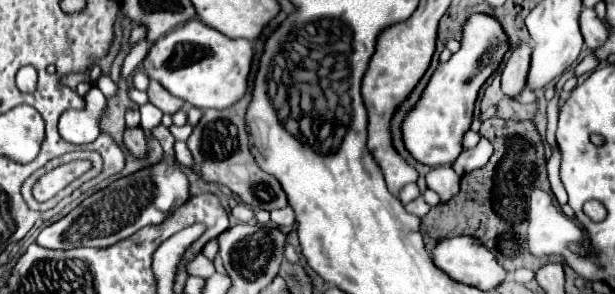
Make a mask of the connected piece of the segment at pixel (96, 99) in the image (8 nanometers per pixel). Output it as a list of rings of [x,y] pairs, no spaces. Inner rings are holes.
[[[98,86],[86,94],[86,108],[84,110],[71,109],[65,111],[59,118],[58,130],[64,140],[72,144],[88,144],[100,136],[100,120],[108,108],[106,96],[100,92]]]

